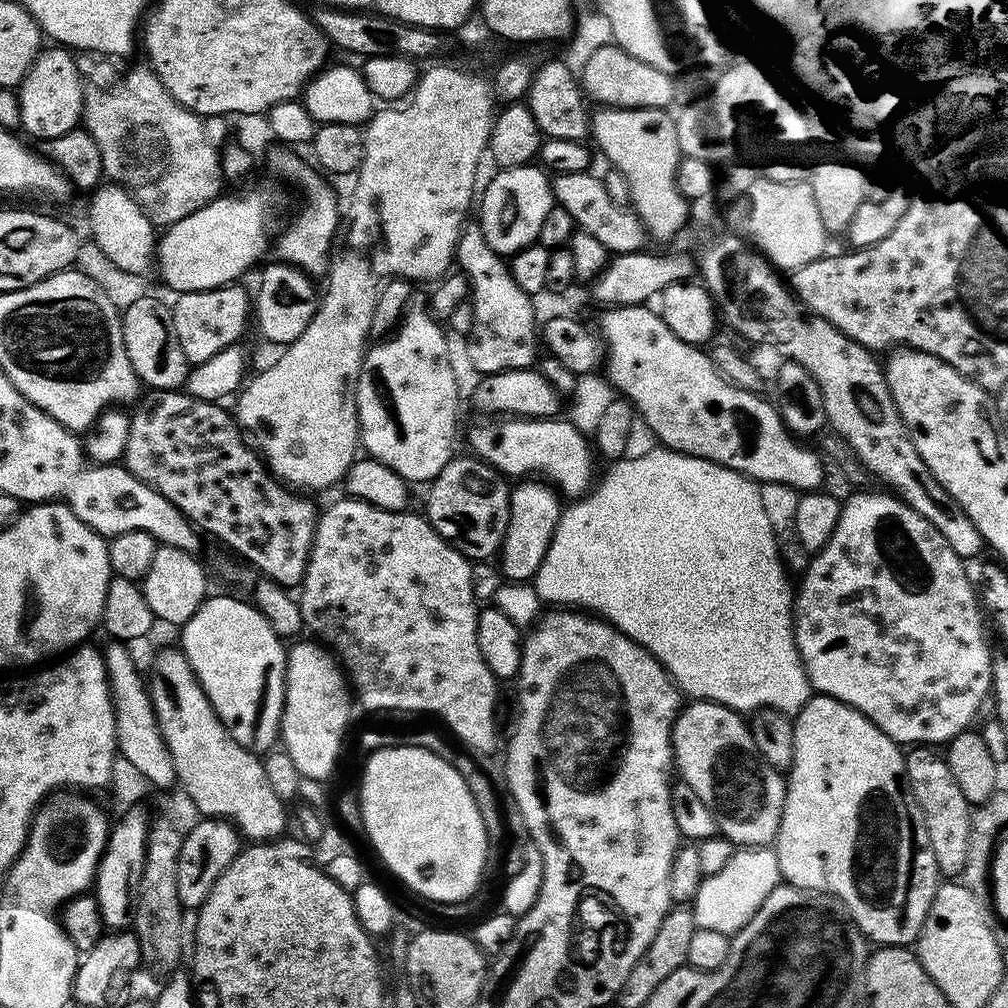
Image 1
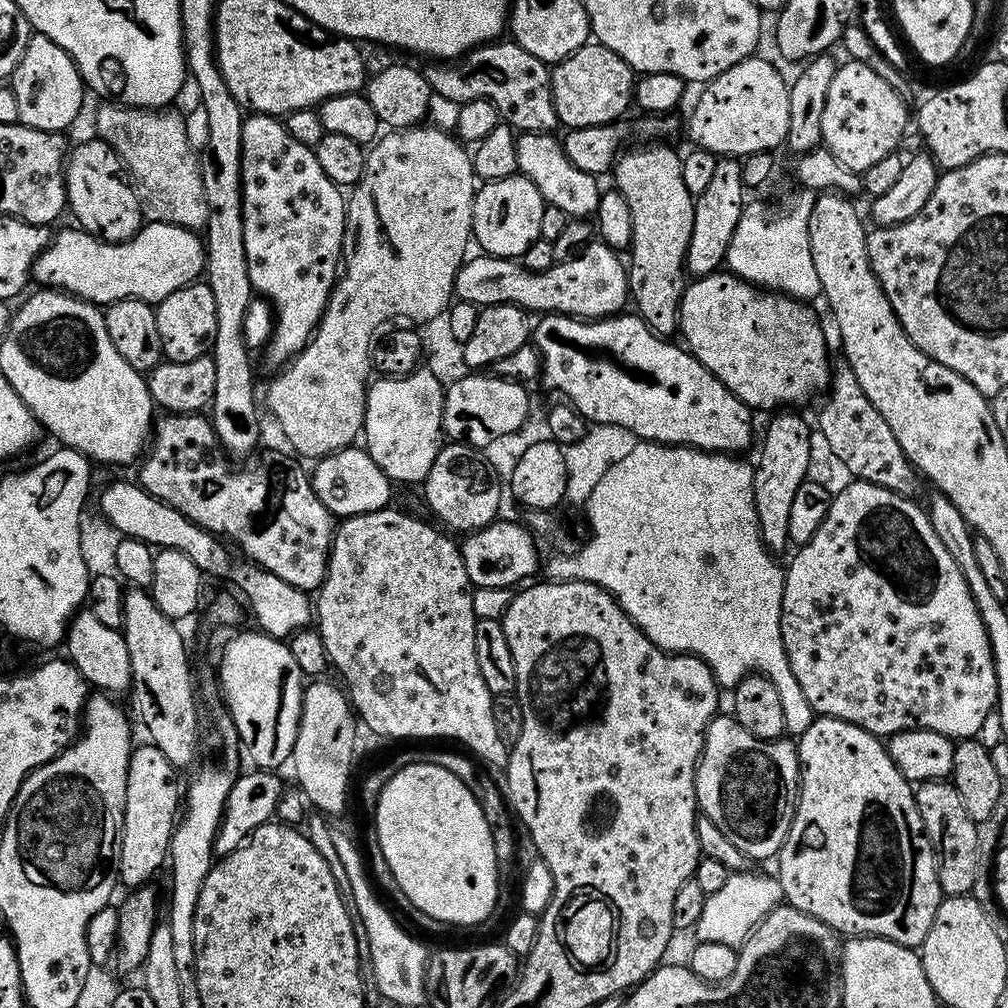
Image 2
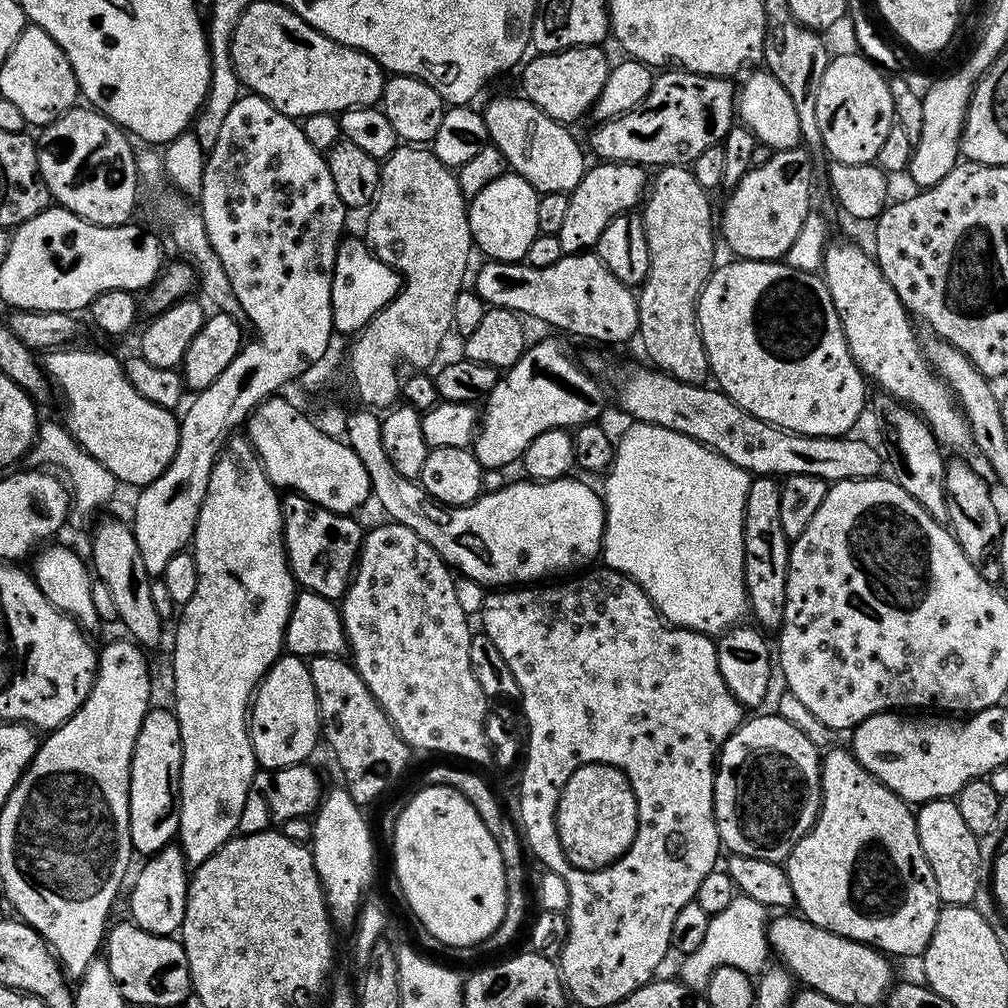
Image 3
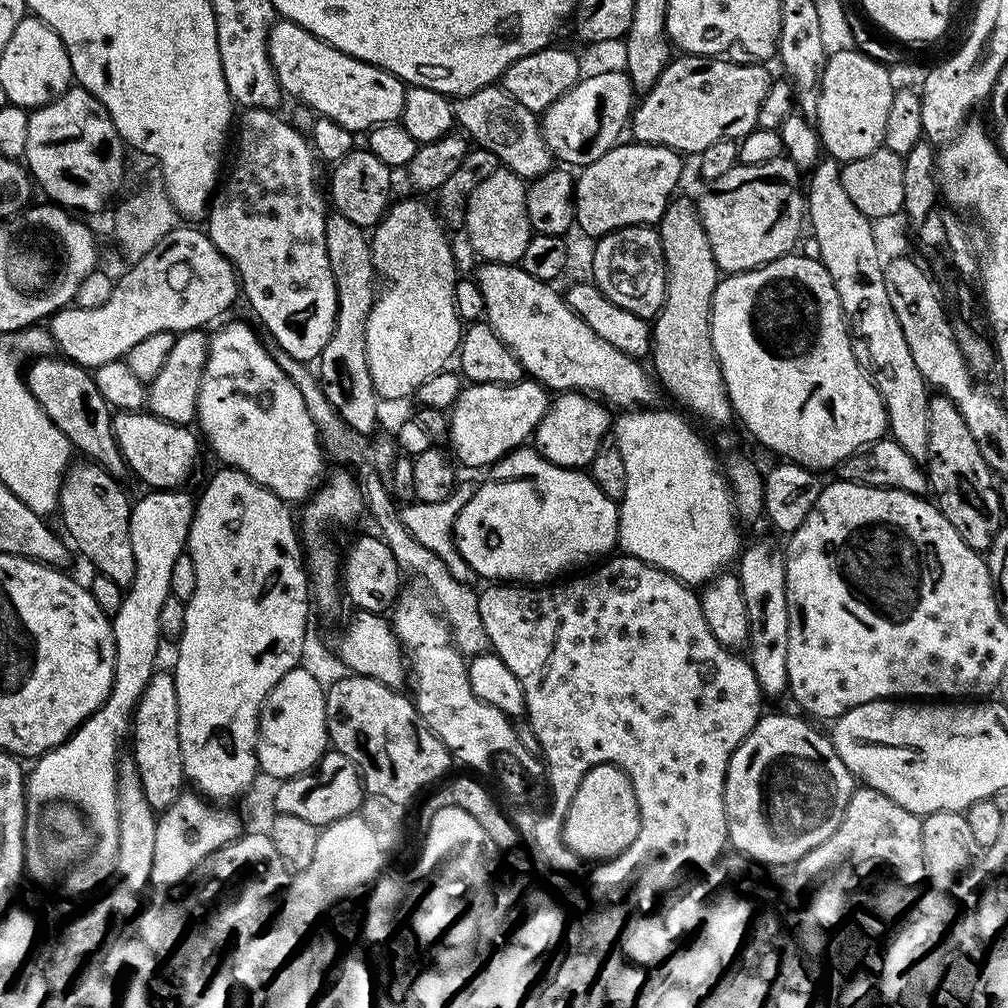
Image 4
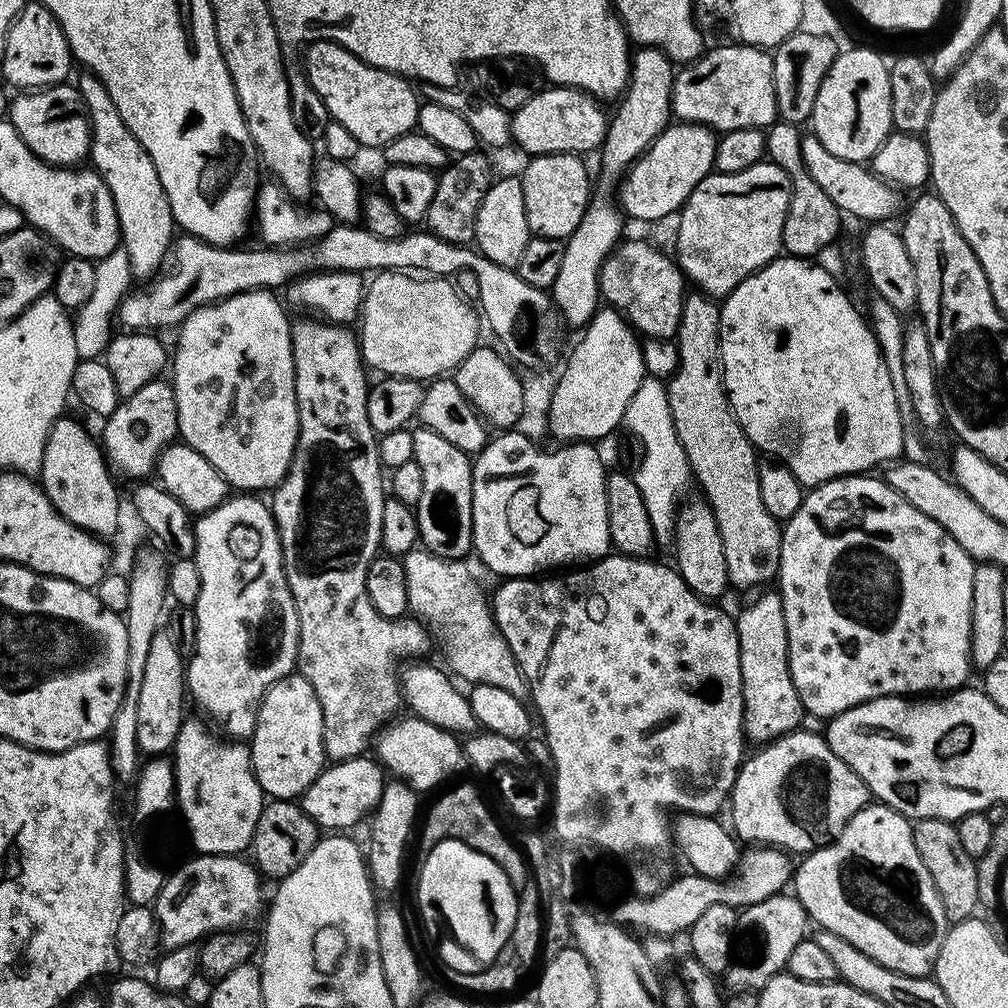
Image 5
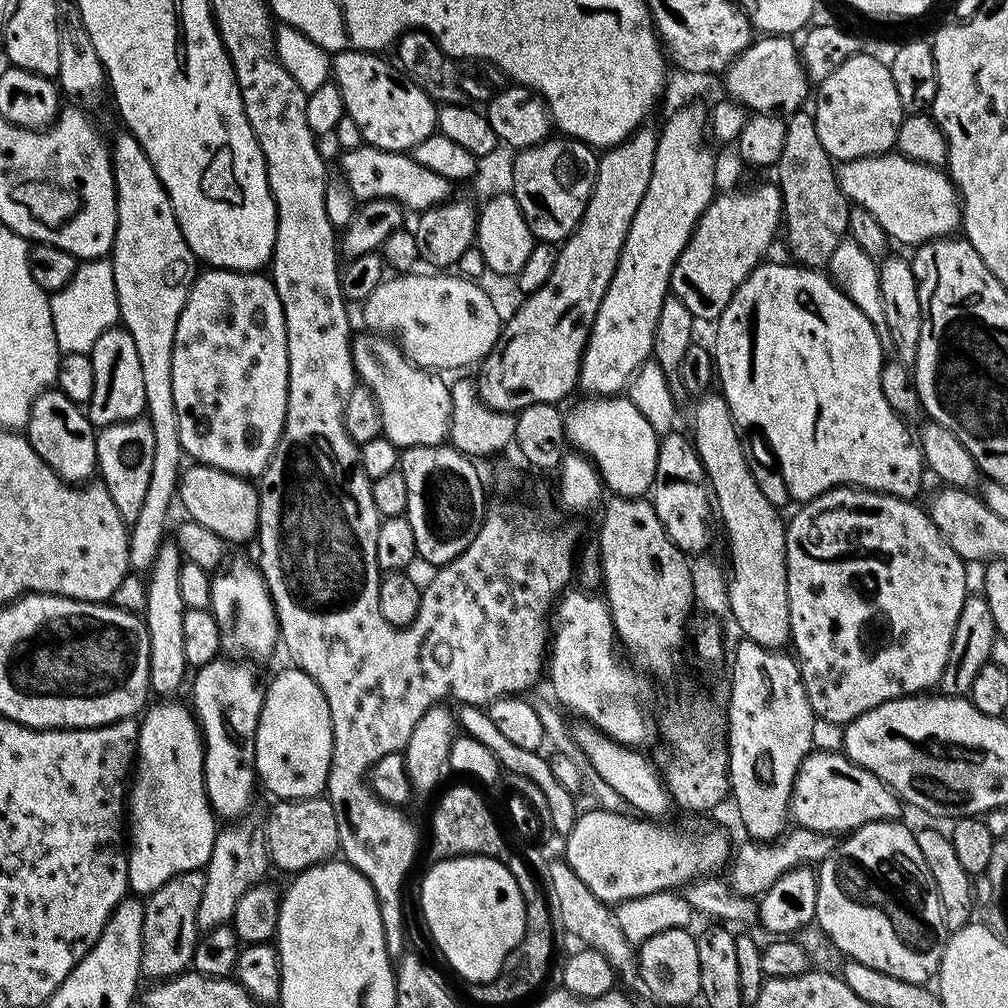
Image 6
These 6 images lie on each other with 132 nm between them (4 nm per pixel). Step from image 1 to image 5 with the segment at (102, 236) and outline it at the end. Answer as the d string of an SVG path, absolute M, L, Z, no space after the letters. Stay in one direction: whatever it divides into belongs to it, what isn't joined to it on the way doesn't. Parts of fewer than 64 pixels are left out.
M65 82L54 84L50 88L37 88L35 90L24 90L11 97L8 106L7 119L14 126L17 136L30 146L30 150L40 160L48 164L54 164L57 168L71 169L72 164L80 164L89 159L92 151L92 127L88 124L88 113L84 110L84 100L76 86Z

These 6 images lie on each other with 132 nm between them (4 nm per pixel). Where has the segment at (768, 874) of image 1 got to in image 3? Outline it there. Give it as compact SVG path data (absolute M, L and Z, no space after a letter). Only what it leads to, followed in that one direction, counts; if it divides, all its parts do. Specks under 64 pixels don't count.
M733 895L730 906L718 914L708 917L706 938L702 938L702 946L698 950L687 953L680 964L679 979L693 993L700 994L707 989L710 976L714 970L722 966L734 966L734 970L742 970L749 974L760 974L765 971L770 960L768 946L769 913L754 898Z

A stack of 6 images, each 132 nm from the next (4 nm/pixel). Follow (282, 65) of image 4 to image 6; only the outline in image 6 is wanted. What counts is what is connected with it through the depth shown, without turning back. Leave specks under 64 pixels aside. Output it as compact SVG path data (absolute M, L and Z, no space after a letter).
M337 52L330 60L330 76L340 91L345 113L354 126L358 126L363 143L370 148L408 154L414 146L418 146L418 142L434 135L434 101L399 67L391 68L382 57L375 52Z

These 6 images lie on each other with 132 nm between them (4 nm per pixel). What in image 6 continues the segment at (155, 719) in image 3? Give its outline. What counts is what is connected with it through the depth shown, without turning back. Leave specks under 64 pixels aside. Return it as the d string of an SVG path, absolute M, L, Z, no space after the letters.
M175 542L160 545L151 568L146 572L148 594L146 610L142 614L144 627L148 629L148 686L157 697L168 698L180 688L184 671L189 671L186 654L183 653L182 622L185 611L180 592L178 574L186 563L180 547Z

